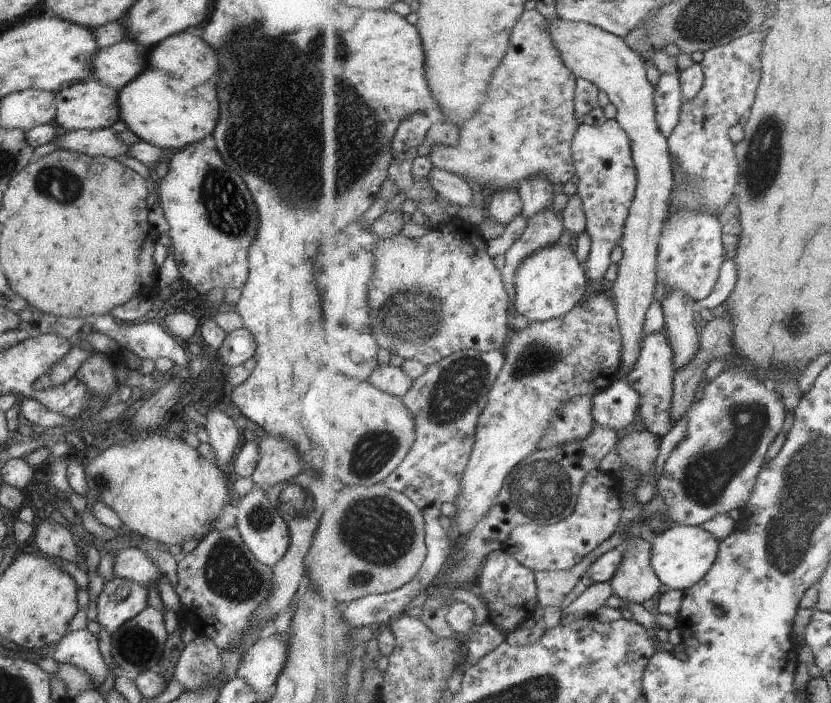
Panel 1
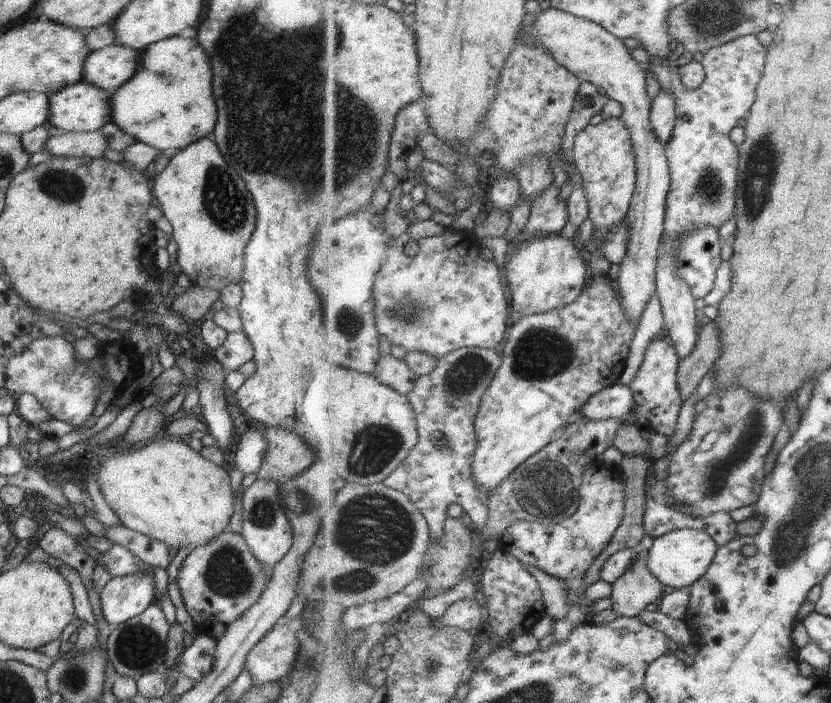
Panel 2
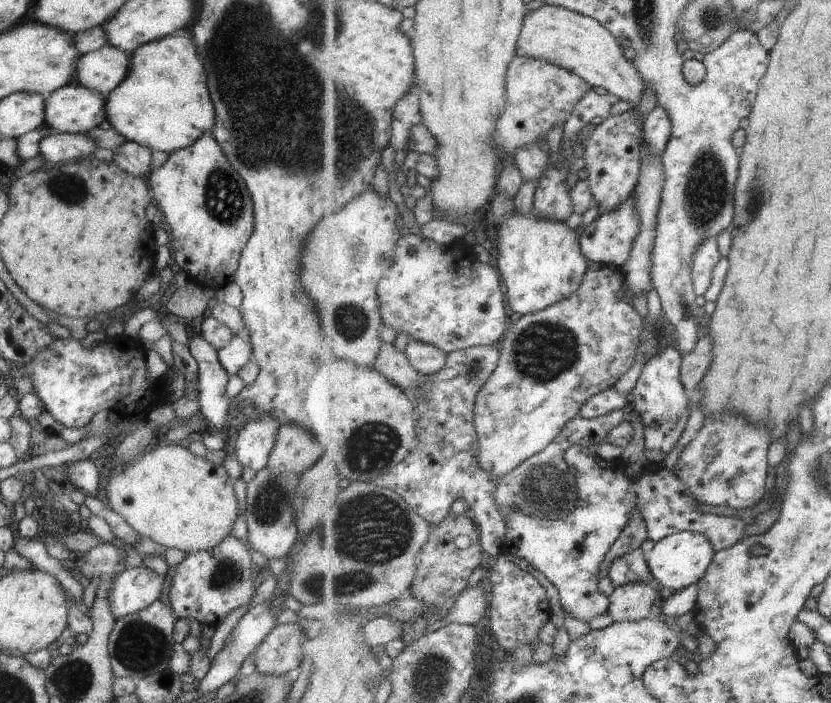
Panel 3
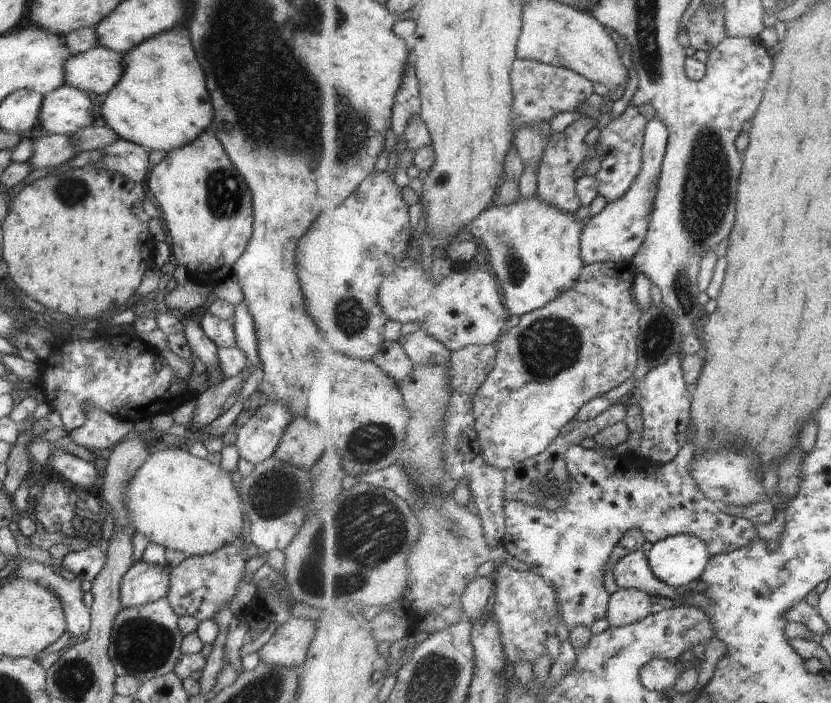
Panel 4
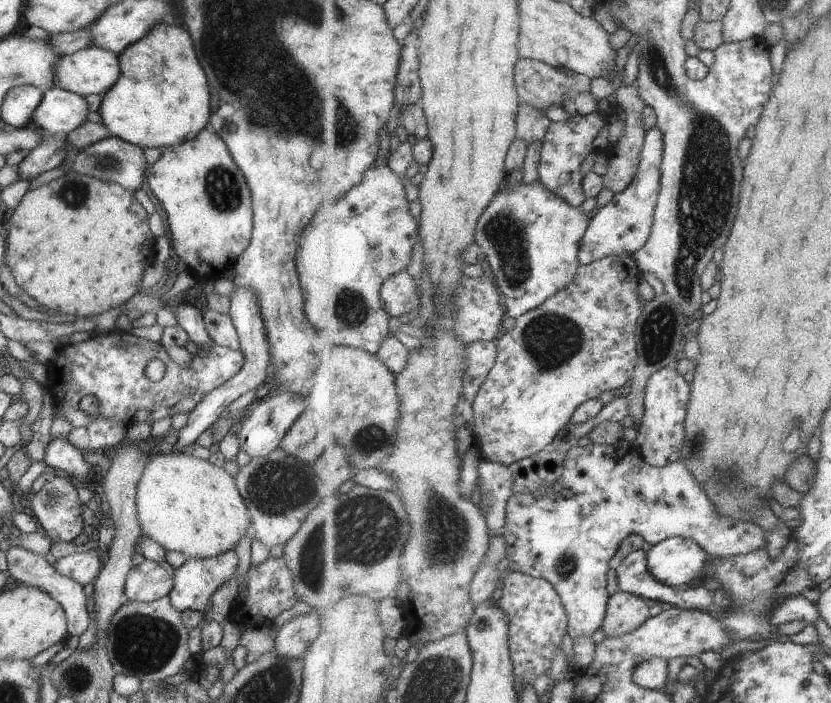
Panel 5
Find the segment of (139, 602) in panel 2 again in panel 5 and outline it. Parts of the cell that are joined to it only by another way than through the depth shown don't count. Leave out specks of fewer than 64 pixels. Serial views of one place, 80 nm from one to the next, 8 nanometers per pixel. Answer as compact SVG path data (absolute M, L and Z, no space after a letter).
M144 559L126 572L126 600L154 601L165 596L173 586L174 569L165 561Z

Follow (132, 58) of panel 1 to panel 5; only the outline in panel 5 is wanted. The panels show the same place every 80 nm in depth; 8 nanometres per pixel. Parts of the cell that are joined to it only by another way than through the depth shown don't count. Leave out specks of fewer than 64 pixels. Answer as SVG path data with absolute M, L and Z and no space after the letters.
M91 45L80 48L70 55L62 55L53 64L53 85L68 92L86 97L87 95L103 95L119 76L118 55Z

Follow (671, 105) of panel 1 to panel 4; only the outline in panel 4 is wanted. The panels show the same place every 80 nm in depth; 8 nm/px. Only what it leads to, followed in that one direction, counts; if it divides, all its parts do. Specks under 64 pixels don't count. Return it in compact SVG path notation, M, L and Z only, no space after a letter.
M658 116L648 121L642 148L642 171L638 178L626 195L609 203L598 215L585 221L582 235L582 259L587 265L633 260L643 246L649 230L650 214L658 193L658 182L668 147L669 133L667 125Z

